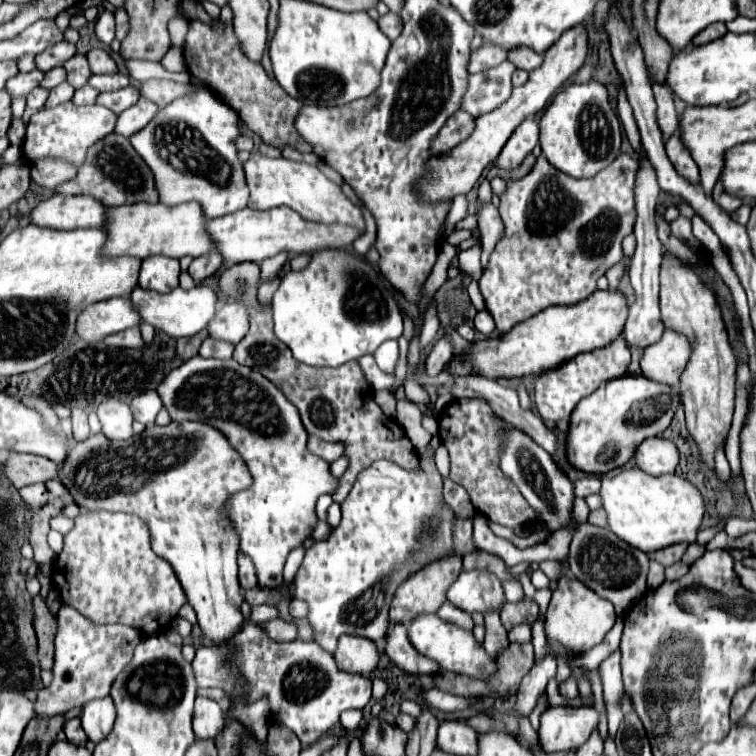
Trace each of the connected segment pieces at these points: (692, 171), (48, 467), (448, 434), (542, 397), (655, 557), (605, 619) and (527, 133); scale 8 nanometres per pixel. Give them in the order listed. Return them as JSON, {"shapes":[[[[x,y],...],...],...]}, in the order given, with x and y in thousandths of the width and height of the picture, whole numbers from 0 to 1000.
{"shapes":[[[[889,179],[886,187],[881,189],[881,205],[892,216],[892,224],[899,229],[899,234],[905,234],[910,242],[926,242],[923,218],[913,208],[910,197],[902,192],[897,179]]],[[[11,599],[5,610],[5,626],[21,644],[34,644],[42,639],[61,639],[77,628],[71,612],[53,602],[40,599]]],[[[606,528],[590,538],[579,554],[582,581],[595,602],[595,634],[611,642],[627,671],[651,692],[685,697],[709,689],[709,681],[683,642],[661,620],[664,557],[653,549],[643,528]]],[[[815,446],[810,454],[778,464],[778,467],[767,467],[762,472],[757,472],[754,478],[749,478],[746,483],[720,491],[717,496],[712,496],[709,501],[709,538],[717,549],[717,554],[725,562],[733,562],[735,557],[754,557],[754,546],[757,541],[765,536],[767,528],[772,528],[775,522],[786,520],[796,507],[802,507],[804,501],[815,501],[828,496],[833,483],[833,462],[825,451],[825,446]]],[[[897,718],[897,721],[886,721],[886,724],[878,724],[878,726],[870,726],[870,729],[862,729],[857,737],[862,739],[862,742],[870,742],[873,747],[878,747],[878,750],[886,750],[886,747],[892,747],[892,745],[897,745],[899,742],[899,737],[902,737],[902,731],[907,729],[907,718]]],[[[749,761],[738,769],[735,782],[730,782],[730,795],[722,813],[722,840],[728,848],[741,848],[754,866],[770,866],[799,845],[799,840],[810,832],[812,821],[815,811],[810,798],[791,790],[765,766],[757,766],[757,761]]],[[[706,155],[696,157],[672,184],[672,189],[664,194],[659,205],[659,221],[661,224],[680,224],[685,221],[696,205],[704,202],[704,197],[712,189],[712,160]]]]}

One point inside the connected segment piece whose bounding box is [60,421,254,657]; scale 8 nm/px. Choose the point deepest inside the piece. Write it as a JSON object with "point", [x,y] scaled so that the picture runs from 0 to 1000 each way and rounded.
{"point":[235,632]}

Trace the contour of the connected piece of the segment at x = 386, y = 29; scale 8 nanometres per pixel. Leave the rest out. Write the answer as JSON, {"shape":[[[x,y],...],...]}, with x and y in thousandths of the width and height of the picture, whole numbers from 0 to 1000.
{"shape":[[[519,17],[508,20],[508,22],[500,25],[500,33],[503,33],[505,44],[508,44],[516,54],[526,52],[529,44],[532,44],[532,25],[529,25],[526,20],[519,20]]]}

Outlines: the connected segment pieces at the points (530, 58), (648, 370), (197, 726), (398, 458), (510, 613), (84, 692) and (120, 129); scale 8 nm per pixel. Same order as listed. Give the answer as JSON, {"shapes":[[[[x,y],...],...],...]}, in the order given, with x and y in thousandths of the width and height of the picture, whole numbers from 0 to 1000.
{"shapes":[[[[693,61],[672,67],[671,73],[672,79],[680,83],[685,91],[696,91],[696,94],[712,91],[717,86],[717,78],[720,78],[714,70]]],[[[881,438],[870,454],[852,462],[852,470],[847,475],[849,496],[876,509],[897,509],[910,470],[910,448],[905,448],[905,443]]],[[[262,919],[254,948],[254,964],[259,978],[283,978],[296,964],[296,959],[299,951],[291,930]]],[[[333,345],[312,348],[302,356],[296,356],[288,369],[288,382],[294,385],[296,393],[307,396],[307,390],[320,390],[320,398],[328,401],[331,438],[312,456],[310,475],[315,480],[341,491],[352,501],[357,501],[378,522],[378,528],[386,530],[386,536],[394,541],[394,546],[399,552],[399,562],[405,565],[407,575],[458,586],[458,602],[463,604],[463,615],[460,615],[458,626],[450,631],[450,644],[439,655],[442,663],[452,665],[460,657],[460,652],[471,636],[471,628],[492,612],[492,607],[497,604],[500,597],[508,604],[526,612],[529,618],[550,620],[553,599],[550,599],[548,589],[532,570],[529,560],[526,557],[519,560],[519,554],[513,554],[505,546],[505,541],[495,533],[492,509],[484,504],[474,478],[455,480],[455,485],[444,485],[444,488],[439,488],[439,485],[421,488],[421,485],[410,485],[410,483],[392,478],[386,472],[386,464],[381,462],[381,456],[376,456],[362,443],[360,406],[341,401],[341,374],[344,374],[344,351],[333,348]]],[[[693,790],[685,798],[669,798],[664,803],[664,808],[661,808],[661,816],[664,816],[664,827],[669,832],[677,832],[685,824],[704,827],[709,821],[709,816],[712,816],[712,800]]],[[[85,800],[77,811],[77,835],[71,845],[71,898],[63,909],[50,914],[45,948],[85,946],[98,935],[111,935],[116,927],[140,922],[148,901],[172,872],[175,853],[161,853],[161,827],[122,827],[103,808]]],[[[185,128],[175,142],[169,142],[167,147],[159,149],[151,173],[159,176],[159,179],[164,179],[164,181],[172,181],[180,173],[185,173],[188,168],[193,168],[204,157],[206,147],[209,147],[206,136],[201,136],[198,131]]]]}

